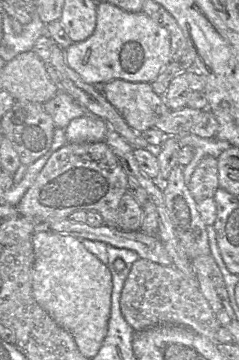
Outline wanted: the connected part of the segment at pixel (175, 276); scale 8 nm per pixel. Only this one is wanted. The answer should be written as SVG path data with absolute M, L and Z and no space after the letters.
M144 258L136 260L130 269L122 289L120 308L135 331L162 325L180 326L215 341L221 327L196 278L187 277L173 265L164 266Z

